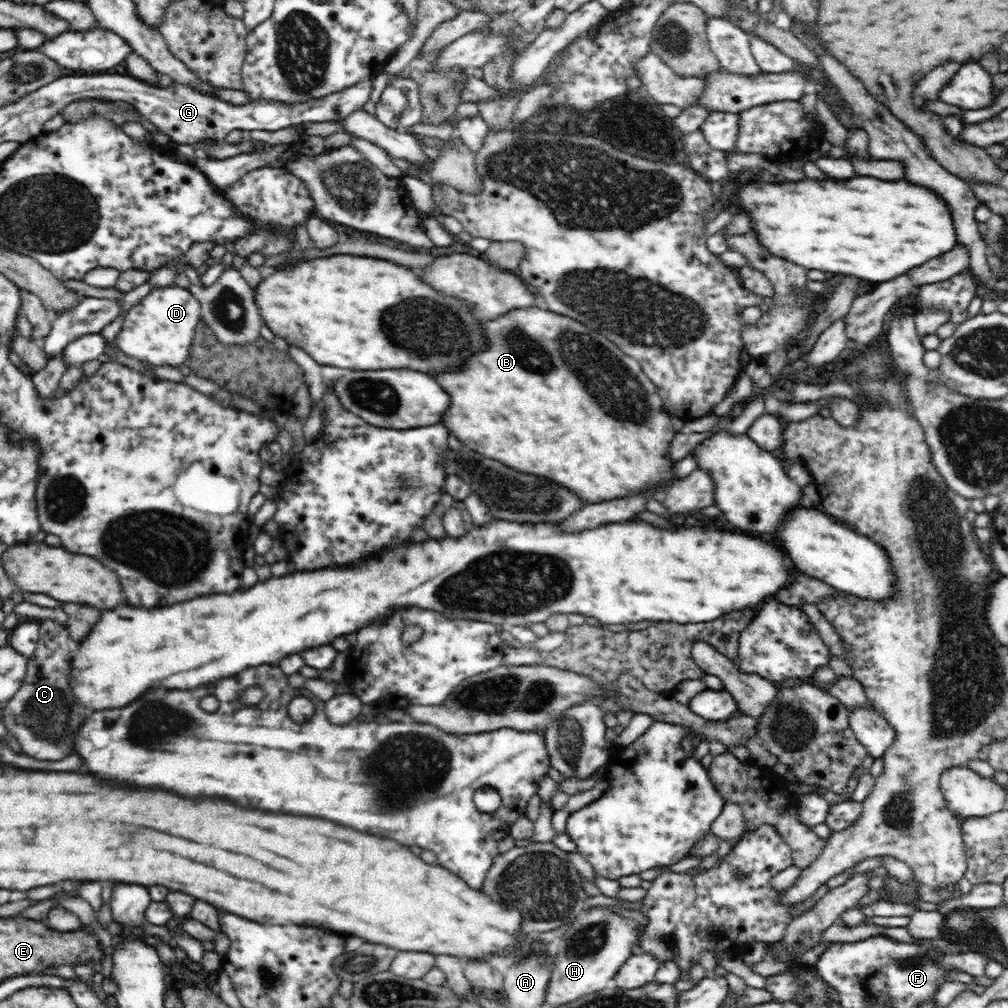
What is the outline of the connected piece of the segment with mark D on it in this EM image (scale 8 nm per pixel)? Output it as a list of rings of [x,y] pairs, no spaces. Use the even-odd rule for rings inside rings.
[[[176,284],[153,288],[127,312],[122,329],[116,337],[117,346],[128,356],[140,361],[148,361],[156,366],[180,368],[189,357],[195,328],[200,319],[200,301],[188,289]]]

